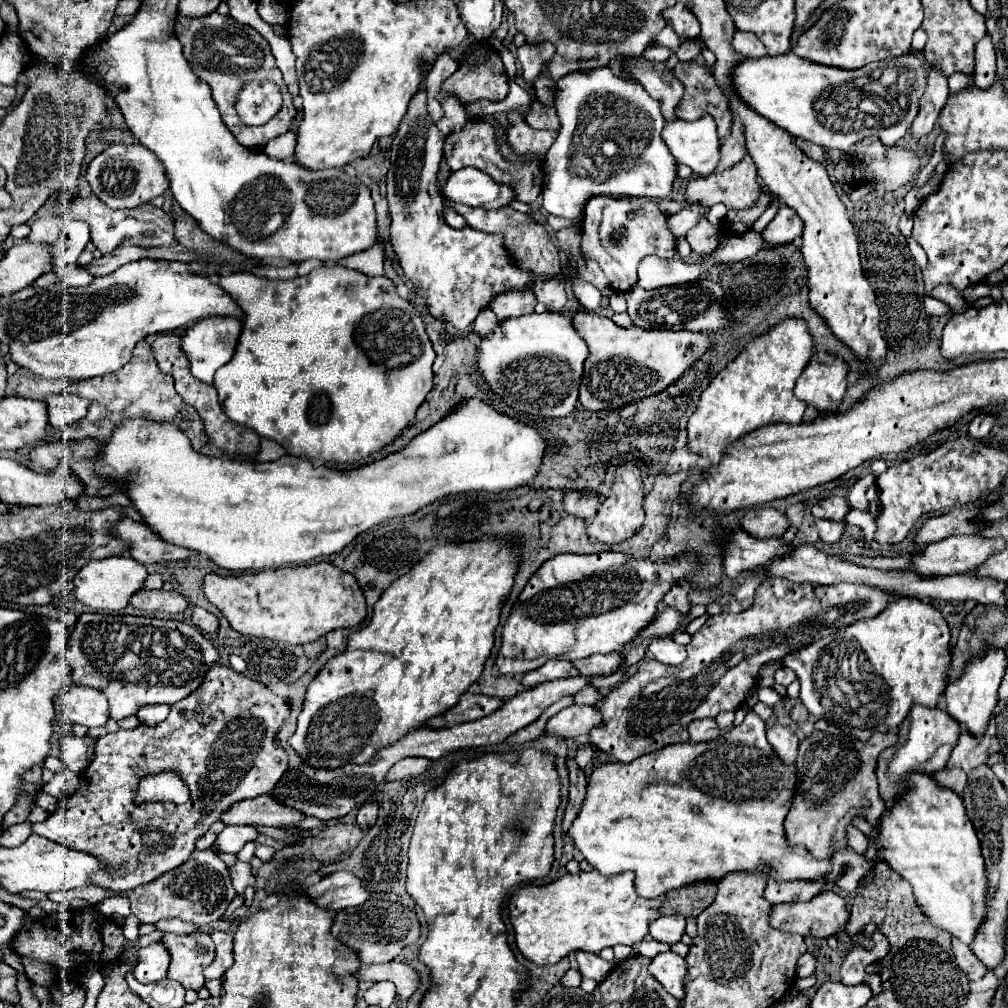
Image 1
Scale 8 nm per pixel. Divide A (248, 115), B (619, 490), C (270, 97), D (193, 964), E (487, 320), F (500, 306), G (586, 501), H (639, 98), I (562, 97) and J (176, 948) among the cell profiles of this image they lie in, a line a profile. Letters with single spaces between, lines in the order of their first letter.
A C
B
D J
E
F
G
H I

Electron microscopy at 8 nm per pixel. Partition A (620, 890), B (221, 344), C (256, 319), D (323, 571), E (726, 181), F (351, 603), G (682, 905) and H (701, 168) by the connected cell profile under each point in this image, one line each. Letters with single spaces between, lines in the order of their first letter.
A
B
C
D F
E
G
H

